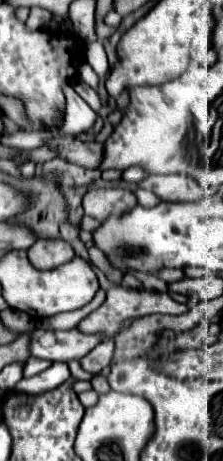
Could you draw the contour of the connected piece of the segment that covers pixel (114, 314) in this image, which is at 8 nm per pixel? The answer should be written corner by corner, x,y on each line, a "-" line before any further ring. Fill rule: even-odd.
113,287
107,291
107,299
105,303
93,311
89,317
85,317
81,323
79,323
79,331
81,333
109,333
109,335
115,335
119,333
119,325
125,321
125,319
139,319
139,317
145,317
145,315
151,315
151,313
169,313
169,315
183,315
187,313
189,307
183,305
183,303
177,303
173,301
167,293
157,293
157,291
127,291
123,287

